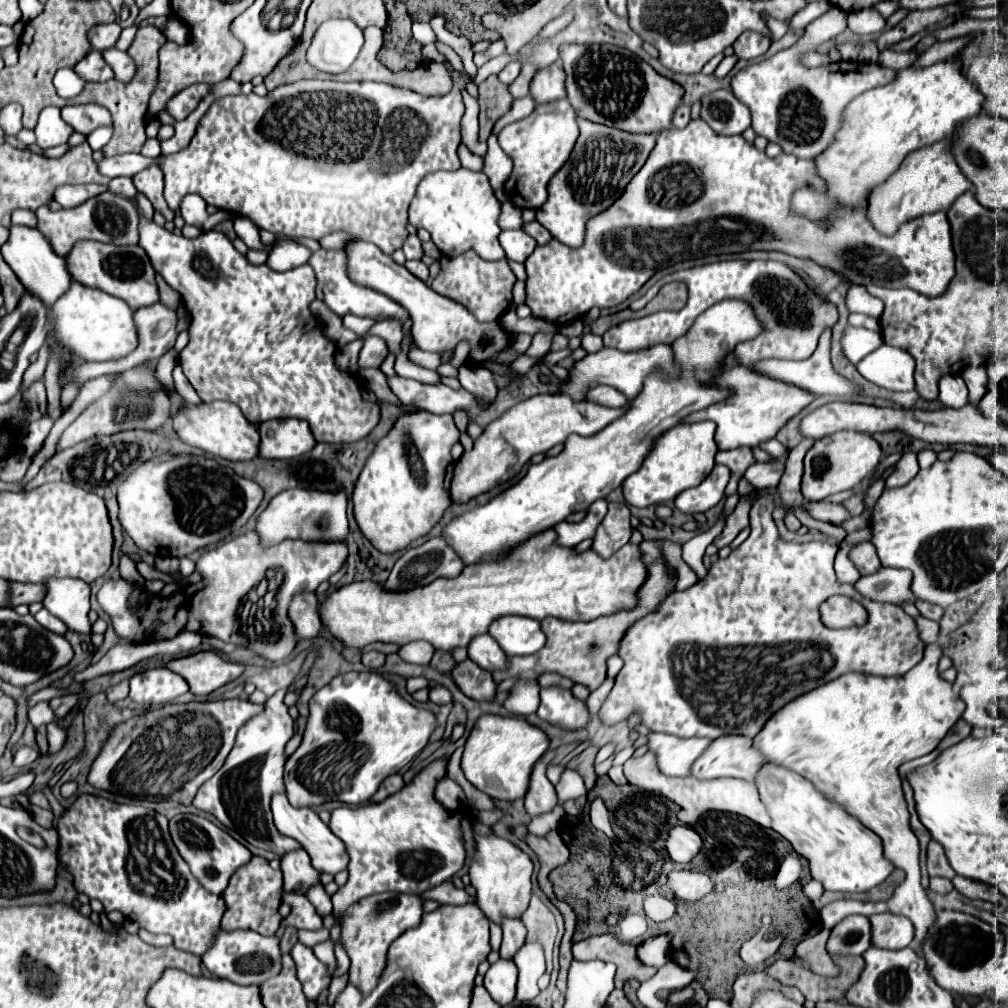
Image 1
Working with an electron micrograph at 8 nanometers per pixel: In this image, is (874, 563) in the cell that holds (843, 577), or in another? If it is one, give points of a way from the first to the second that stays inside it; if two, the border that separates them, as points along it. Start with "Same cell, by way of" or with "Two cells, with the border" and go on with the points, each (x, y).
Two cells, with the border (855, 545), (851, 551), (851, 559), (856, 563), (856, 566), (859, 570), (859, 575), (861, 575)

